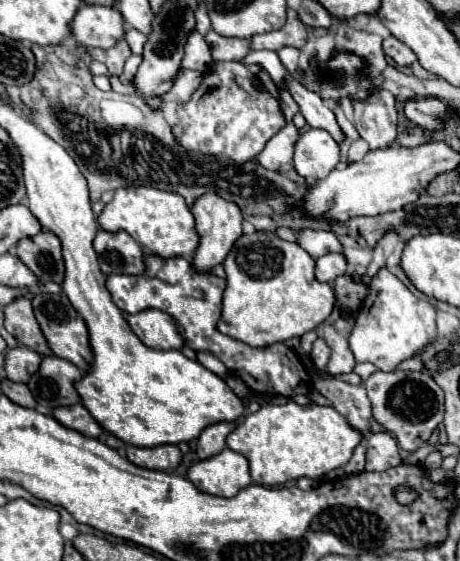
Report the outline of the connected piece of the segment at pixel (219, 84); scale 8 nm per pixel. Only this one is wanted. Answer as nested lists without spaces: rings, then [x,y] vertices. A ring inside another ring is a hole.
[[[213,61],[203,75],[201,87],[187,103],[177,105],[177,115],[179,121],[173,125],[173,135],[181,147],[203,155],[227,155],[239,165],[255,159],[265,143],[285,125],[279,101],[257,89],[255,75],[239,61]]]

